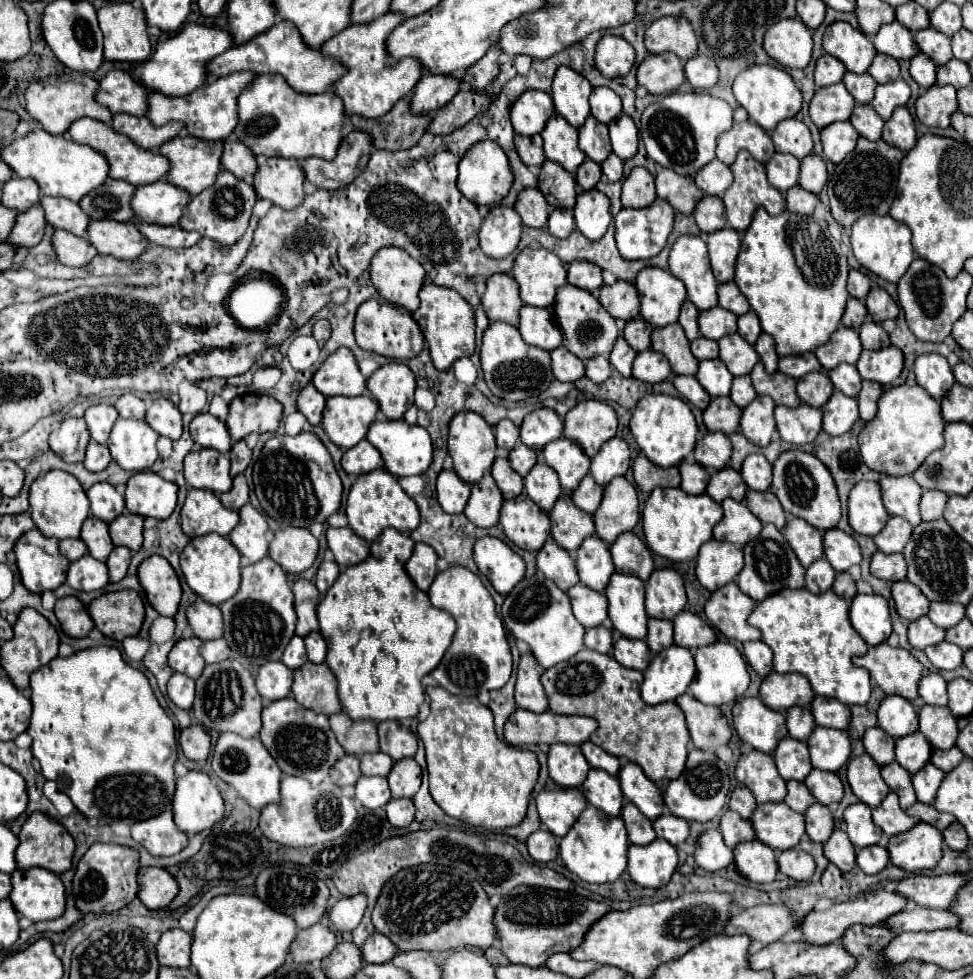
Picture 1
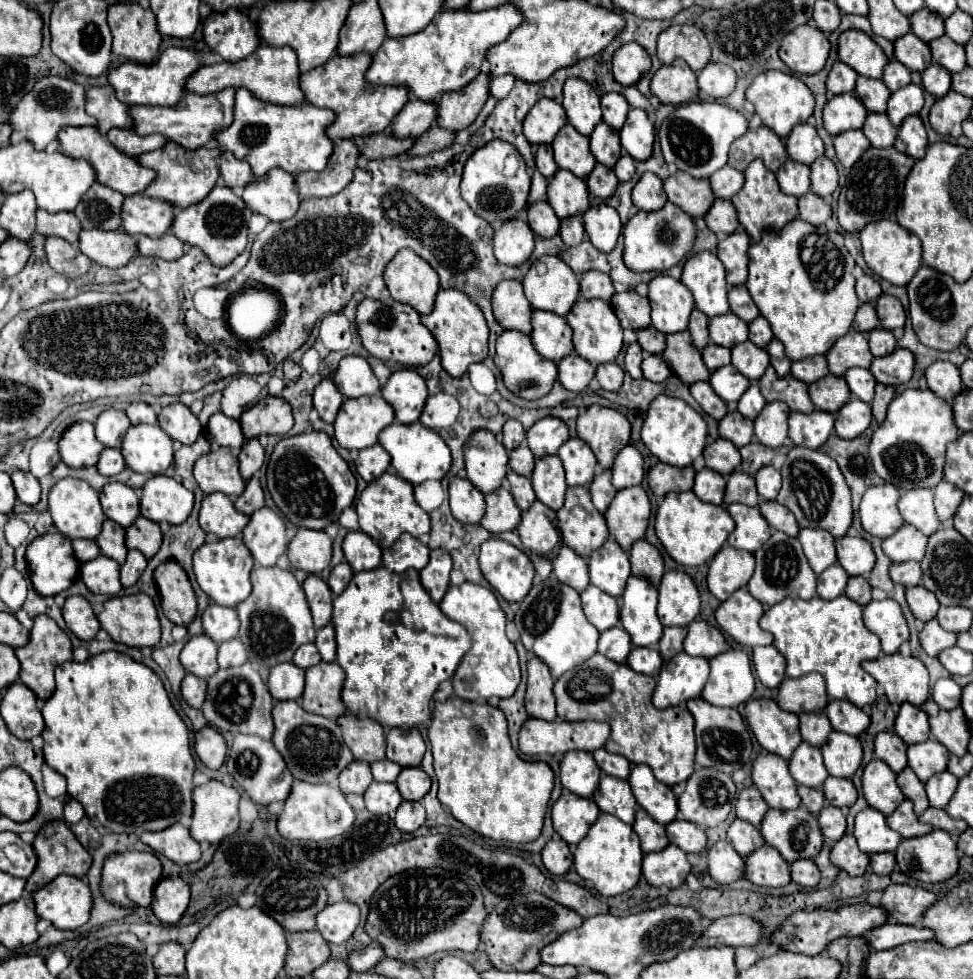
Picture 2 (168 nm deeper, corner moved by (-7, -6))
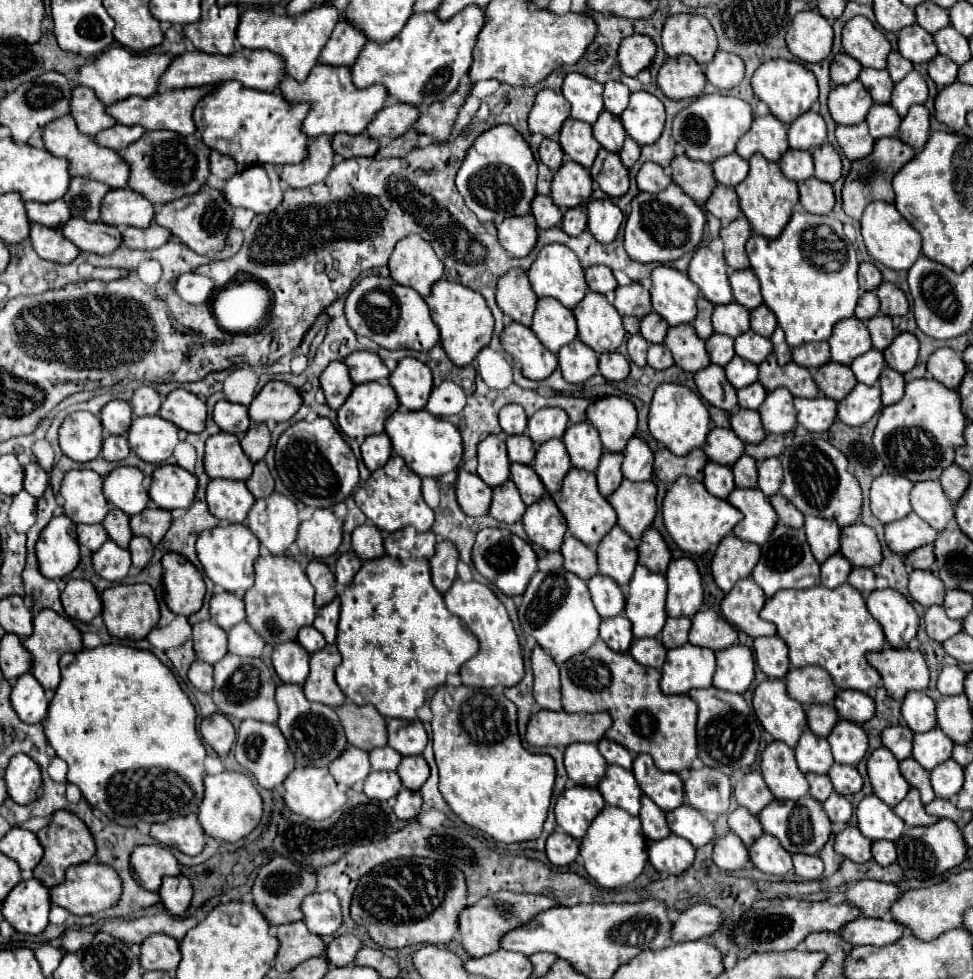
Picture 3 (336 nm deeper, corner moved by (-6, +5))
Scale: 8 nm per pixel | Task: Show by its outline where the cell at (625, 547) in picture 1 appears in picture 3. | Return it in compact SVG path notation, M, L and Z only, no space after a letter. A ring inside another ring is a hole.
M649 527L643 533L641 543L639 543L639 563L651 571L665 573L669 561L671 561L671 551L669 551L667 543L663 541L663 537L657 529Z

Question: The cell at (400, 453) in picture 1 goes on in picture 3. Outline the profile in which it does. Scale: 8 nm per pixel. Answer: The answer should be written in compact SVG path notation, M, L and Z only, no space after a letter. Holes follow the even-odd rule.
M397 411L385 423L385 433L391 437L393 449L419 477L441 477L449 471L459 469L463 459L463 441L459 429L429 411Z

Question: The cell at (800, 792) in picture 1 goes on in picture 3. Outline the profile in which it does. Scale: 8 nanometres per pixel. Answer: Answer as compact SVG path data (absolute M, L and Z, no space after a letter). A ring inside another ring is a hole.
M807 773L805 777L807 777L809 785L811 785L811 791L809 791L809 793L811 793L817 801L823 803L823 801L831 795L831 791L833 791L831 779L829 779L827 775L817 775L817 773Z

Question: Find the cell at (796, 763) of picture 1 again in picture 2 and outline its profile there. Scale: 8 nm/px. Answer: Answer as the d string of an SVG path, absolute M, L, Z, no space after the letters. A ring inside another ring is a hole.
M802 742L796 748L792 758L788 760L788 766L796 784L802 784L808 788L822 788L824 780L828 778L820 748L810 746L808 742Z

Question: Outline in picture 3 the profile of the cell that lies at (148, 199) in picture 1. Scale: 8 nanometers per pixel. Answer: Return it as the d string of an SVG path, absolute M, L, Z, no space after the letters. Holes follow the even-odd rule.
M109 189L101 203L101 221L113 227L131 225L147 229L153 223L155 209L139 193L131 189Z

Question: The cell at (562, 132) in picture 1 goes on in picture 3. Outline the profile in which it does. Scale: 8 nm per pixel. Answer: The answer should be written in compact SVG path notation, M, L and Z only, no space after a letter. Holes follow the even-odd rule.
M571 117L561 127L559 145L571 161L581 163L585 169L591 169L591 163L595 161L595 155L601 147L599 141L593 137L591 125Z

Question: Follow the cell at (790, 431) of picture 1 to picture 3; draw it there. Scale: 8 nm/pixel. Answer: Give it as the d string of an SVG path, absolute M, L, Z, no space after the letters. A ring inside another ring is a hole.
M815 397L815 399L795 399L795 411L797 411L797 423L805 427L807 431L823 433L829 431L829 427L835 421L837 415L837 401L829 397Z

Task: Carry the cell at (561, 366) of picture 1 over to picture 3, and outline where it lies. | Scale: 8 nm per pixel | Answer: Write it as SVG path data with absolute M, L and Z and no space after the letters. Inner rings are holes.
M579 339L561 347L557 357L559 357L559 367L563 371L563 377L569 383L583 383L599 371L597 369L599 355Z

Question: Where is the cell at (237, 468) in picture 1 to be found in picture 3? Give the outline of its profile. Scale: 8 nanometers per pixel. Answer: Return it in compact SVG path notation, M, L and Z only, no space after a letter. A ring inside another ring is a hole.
M253 423L247 435L241 439L241 447L253 463L265 457L265 453L269 451L269 445L271 445L271 431L267 429L265 423Z

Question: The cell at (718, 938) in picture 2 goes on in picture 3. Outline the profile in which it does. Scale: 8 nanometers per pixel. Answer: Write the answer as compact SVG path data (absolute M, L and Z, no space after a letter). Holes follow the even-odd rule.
M695 903L695 907L685 909L671 925L673 943L697 941L711 935L721 927L721 911L709 903Z

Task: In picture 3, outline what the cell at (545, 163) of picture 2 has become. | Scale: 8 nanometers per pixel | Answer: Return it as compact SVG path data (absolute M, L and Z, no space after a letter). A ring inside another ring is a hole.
M543 139L543 143L539 145L539 157L551 171L557 171L563 163L561 145L555 139Z

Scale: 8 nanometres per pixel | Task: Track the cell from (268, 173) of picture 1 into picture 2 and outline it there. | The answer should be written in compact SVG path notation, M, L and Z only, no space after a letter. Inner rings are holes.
M272 168L268 174L264 174L264 178L252 180L246 186L242 198L246 206L258 214L268 216L272 222L292 218L300 206L294 176L278 168Z

